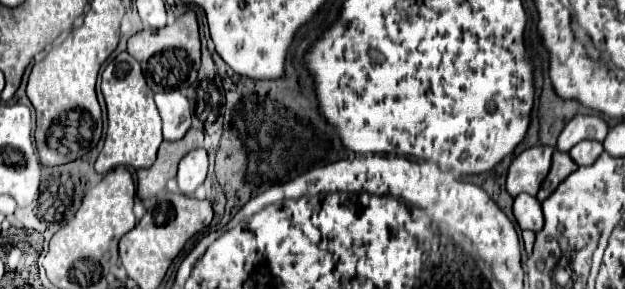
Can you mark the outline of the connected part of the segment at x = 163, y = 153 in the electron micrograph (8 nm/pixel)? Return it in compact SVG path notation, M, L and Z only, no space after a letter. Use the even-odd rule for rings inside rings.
M189 129L189 133L175 143L163 141L159 147L157 161L149 169L137 171L137 197L139 199L151 199L157 193L161 193L171 177L177 173L177 165L189 151L199 147L199 141L203 141L203 133L199 129Z

